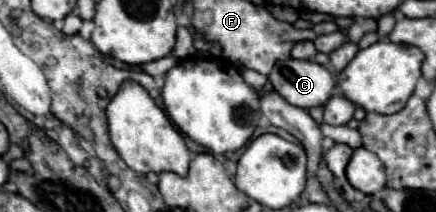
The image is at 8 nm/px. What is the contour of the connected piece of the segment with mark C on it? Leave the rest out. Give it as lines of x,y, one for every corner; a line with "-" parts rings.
295,58
279,60
269,74
269,82
289,104
305,110
323,106
335,88
335,76
325,66

